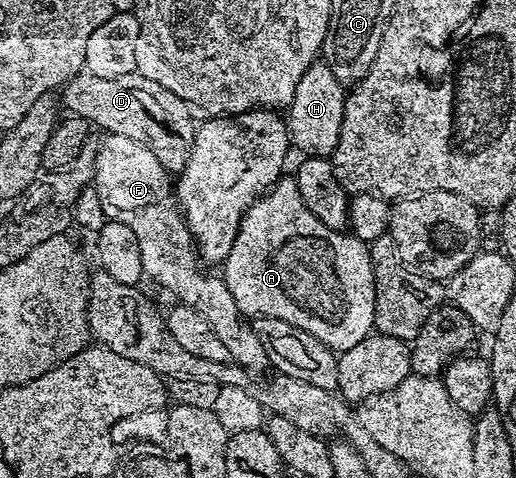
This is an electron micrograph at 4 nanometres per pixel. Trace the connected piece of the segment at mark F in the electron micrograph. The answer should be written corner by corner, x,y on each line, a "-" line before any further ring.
110,134
102,137
103,145
95,152
93,159
93,187
97,197
101,200
101,208
107,220
121,222
121,226
129,226
133,230
133,235
137,237
137,246
141,246
141,266
144,277
155,284
160,284
167,292
172,292
174,298
180,304
188,304
193,310
197,310
213,326
217,338
221,338
221,343
225,345
228,357
234,363
241,365
249,374
255,372
268,371
271,368
271,359
261,346
261,338
257,338
254,327
245,319
239,311
237,302
233,302
233,294
229,294
227,283
222,275
215,276
205,267
201,259
200,249
195,243
195,237
187,229
187,221
183,219
183,209
179,207
179,201
175,199
173,191
173,180
157,162
157,158
141,142
133,142
133,138
124,136
112,136

